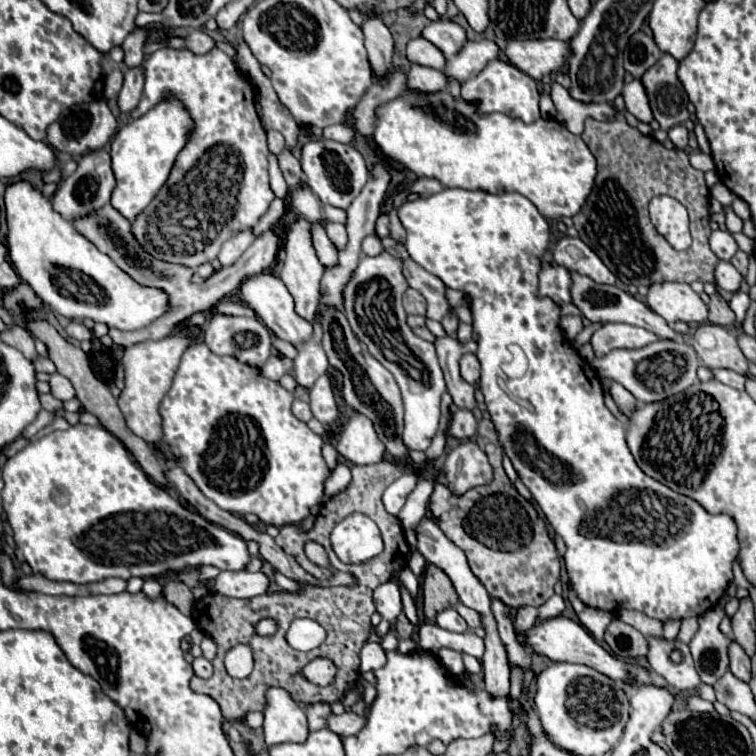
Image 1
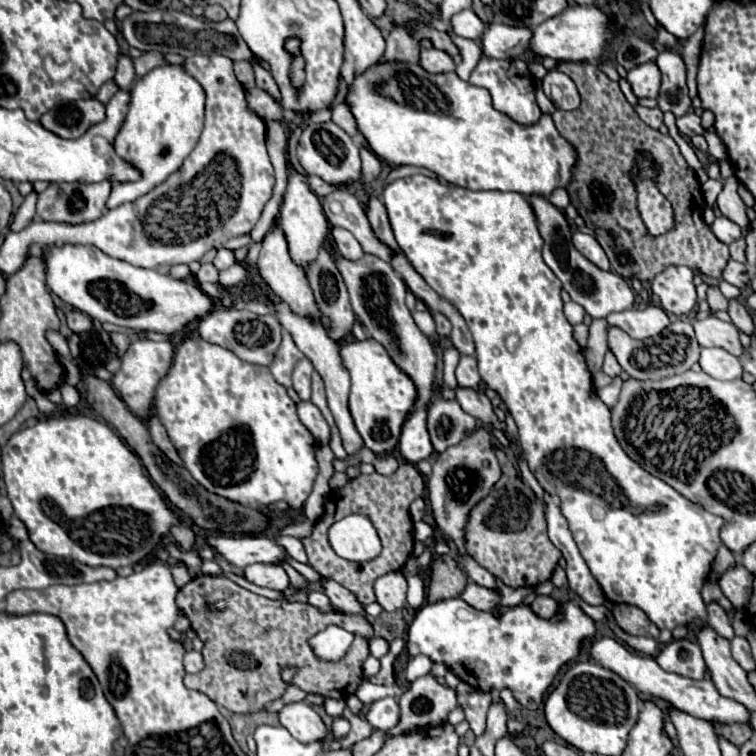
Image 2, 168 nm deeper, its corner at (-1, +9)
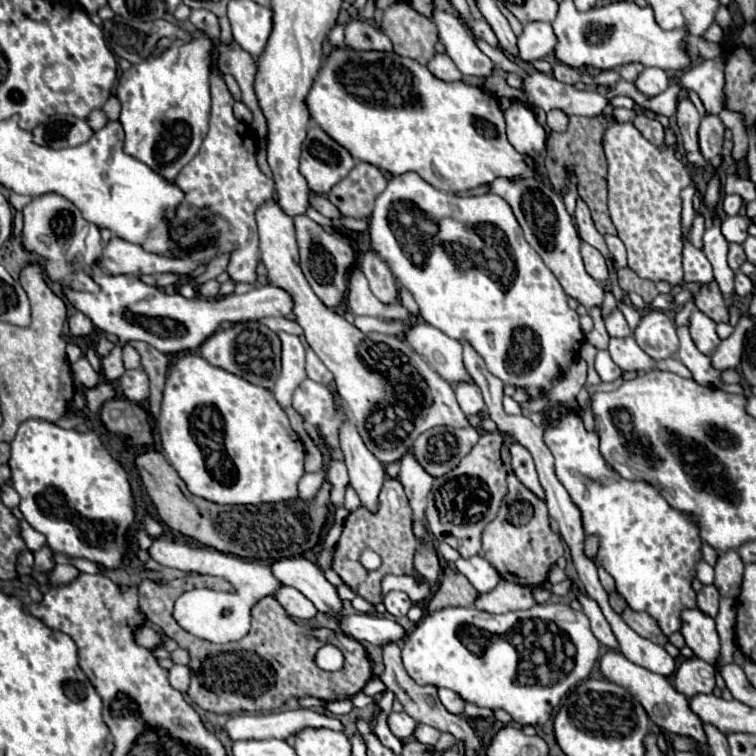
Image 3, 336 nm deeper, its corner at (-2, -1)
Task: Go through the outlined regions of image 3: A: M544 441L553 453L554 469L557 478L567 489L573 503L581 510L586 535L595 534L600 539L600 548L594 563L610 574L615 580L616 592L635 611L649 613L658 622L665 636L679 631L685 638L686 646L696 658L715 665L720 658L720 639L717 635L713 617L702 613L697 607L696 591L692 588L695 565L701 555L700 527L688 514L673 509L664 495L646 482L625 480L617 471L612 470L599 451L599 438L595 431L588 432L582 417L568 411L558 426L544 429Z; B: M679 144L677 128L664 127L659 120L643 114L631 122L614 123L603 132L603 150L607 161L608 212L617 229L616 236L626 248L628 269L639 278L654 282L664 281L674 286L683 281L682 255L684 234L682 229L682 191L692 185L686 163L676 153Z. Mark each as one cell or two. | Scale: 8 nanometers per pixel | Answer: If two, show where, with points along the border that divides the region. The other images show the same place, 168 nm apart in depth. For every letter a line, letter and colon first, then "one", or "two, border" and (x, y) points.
A: two, border (696, 607), (685, 607), (680, 612), (679, 630)
B: two, border (634, 121), (633, 124), (638, 131), (659, 146), (662, 144), (664, 127)

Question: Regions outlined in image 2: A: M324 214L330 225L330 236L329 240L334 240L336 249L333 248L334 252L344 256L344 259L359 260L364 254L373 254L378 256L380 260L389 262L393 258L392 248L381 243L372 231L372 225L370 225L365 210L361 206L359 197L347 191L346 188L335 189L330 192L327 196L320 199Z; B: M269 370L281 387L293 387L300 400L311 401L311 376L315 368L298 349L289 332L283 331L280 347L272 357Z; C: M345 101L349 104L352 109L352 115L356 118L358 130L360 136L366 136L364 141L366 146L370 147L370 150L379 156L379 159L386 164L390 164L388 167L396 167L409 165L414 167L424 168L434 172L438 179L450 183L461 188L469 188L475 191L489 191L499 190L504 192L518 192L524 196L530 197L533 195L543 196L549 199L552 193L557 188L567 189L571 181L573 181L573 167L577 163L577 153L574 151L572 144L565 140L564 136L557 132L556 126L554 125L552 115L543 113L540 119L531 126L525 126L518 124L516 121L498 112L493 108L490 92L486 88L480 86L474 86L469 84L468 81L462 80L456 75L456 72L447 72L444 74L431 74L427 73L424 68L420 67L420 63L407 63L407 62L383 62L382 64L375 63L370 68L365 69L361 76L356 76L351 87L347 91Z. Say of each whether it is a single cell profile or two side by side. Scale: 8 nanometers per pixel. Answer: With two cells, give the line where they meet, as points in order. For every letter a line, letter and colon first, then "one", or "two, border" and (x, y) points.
A: two, border (330, 227), (335, 225), (347, 229), (365, 253)
B: two, border (304, 358), (293, 368), (291, 374), (293, 386)
C: one

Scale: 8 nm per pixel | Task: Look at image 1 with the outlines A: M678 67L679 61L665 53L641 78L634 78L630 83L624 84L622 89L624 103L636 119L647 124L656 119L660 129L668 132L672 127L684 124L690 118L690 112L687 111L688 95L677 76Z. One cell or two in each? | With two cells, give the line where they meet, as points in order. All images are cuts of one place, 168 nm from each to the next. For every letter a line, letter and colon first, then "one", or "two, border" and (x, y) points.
A: two, border (641, 78), (640, 81), (644, 87), (654, 118)

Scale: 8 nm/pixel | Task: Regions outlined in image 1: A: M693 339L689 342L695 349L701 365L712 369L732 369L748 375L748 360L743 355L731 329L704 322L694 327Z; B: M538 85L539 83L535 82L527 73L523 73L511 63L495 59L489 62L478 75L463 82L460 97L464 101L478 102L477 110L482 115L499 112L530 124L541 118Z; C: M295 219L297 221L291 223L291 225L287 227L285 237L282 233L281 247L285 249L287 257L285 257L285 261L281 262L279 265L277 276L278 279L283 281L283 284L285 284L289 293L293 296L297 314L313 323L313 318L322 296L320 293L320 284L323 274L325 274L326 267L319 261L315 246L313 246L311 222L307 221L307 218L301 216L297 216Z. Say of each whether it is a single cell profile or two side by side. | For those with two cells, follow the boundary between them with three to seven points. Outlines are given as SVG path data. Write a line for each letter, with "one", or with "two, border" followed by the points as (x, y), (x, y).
A: one
B: one
C: one

